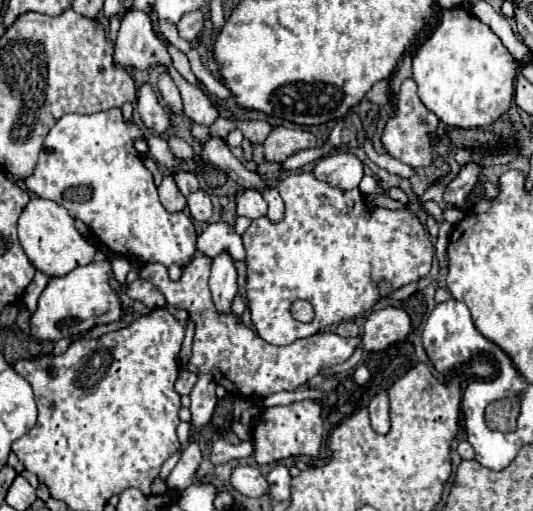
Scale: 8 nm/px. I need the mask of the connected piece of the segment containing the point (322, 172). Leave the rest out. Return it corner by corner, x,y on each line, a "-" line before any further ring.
335,153
321,159
311,173
331,187
355,189
363,179
363,163
353,153

